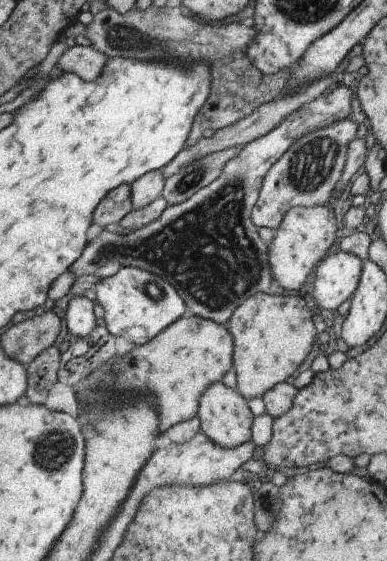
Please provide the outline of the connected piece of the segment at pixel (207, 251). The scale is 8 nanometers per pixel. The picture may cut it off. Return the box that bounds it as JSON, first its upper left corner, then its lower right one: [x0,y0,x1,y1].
[69,86,353,324]

